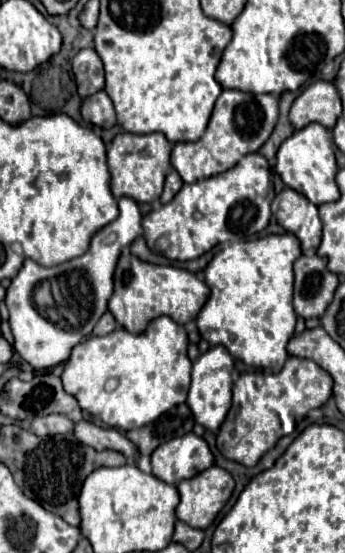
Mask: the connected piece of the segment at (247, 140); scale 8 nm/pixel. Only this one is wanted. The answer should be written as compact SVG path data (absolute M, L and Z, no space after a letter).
M223 90L215 102L215 110L211 114L209 126L205 134L191 144L175 144L171 152L171 164L183 178L183 182L195 182L203 178L211 178L233 168L245 154L257 152L267 138L271 136L277 118L279 98L273 94L247 94L241 90Z

